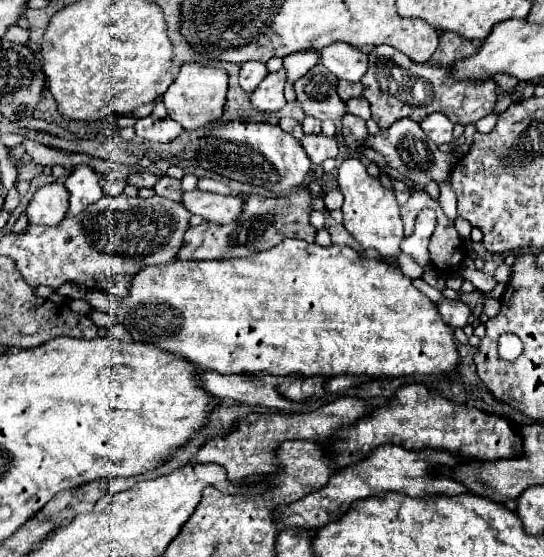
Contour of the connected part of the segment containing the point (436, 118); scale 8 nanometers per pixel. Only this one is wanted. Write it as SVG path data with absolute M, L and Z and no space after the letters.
M429 114L423 122L421 122L423 132L437 144L449 144L453 140L453 122L445 116L445 114Z

